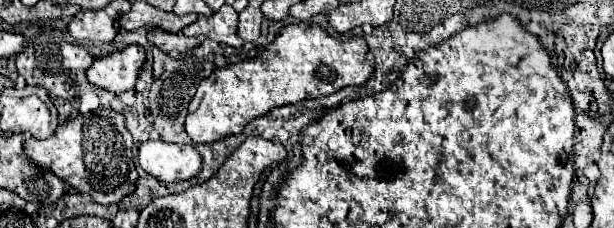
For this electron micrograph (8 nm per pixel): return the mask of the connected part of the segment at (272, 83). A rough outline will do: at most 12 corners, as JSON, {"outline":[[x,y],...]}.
{"outline":[[289,24],[215,68],[185,132],[211,144],[273,108],[361,86],[363,38]]}

